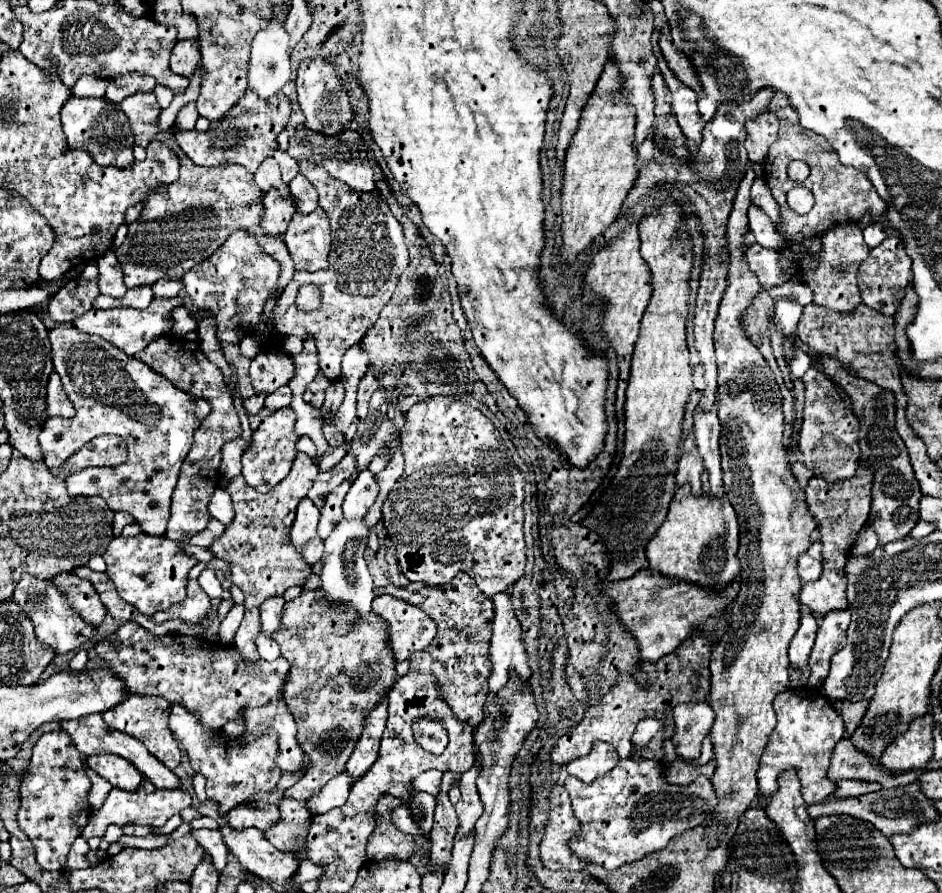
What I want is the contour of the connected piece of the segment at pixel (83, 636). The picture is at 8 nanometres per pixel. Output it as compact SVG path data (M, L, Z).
M24 575L12 593L12 601L20 609L24 609L24 613L30 617L36 631L36 639L42 645L48 645L50 649L54 649L58 655L78 649L82 643L90 641L90 637L94 635L94 627L80 619L80 615L68 605L66 597L50 581L40 581L32 575Z

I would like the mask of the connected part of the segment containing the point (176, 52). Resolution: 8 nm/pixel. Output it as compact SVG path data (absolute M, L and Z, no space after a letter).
M194 39L188 41L178 41L172 49L172 57L170 57L170 69L178 75L184 77L192 77L194 71L198 69L198 61L200 61L200 49L198 43Z

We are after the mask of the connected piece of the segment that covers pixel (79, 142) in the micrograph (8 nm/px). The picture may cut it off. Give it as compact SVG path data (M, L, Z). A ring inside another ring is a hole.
M70 97L68 103L62 107L62 127L68 137L68 145L72 149L84 149L90 153L90 157L98 165L118 165L128 167L132 161L132 147L134 147L134 135L128 127L128 121L124 113L118 113L116 109L104 105L104 99L78 99ZM98 119L106 119L108 125L98 125Z

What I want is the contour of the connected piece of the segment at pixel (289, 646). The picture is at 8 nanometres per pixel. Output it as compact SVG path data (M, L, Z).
M302 591L300 597L284 605L280 627L272 633L272 639L280 645L282 657L290 661L290 679L284 687L284 701L298 725L298 743L310 755L310 765L302 779L284 791L284 797L306 801L310 795L318 793L324 783L346 767L348 755L356 739L360 737L364 715L380 701L380 693L394 685L394 657L388 647L388 627L386 623L370 613L368 617L356 617L344 605L328 607L324 603L322 591Z

